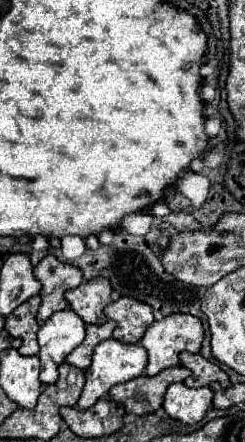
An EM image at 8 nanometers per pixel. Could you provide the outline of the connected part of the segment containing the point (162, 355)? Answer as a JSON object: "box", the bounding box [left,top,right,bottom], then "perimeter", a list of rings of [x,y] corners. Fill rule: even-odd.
{"box":[141,313,203,377],"perimeter":[[[173,313],[147,327],[141,345],[149,353],[147,375],[153,377],[163,369],[179,365],[179,353],[197,353],[203,343],[201,319],[185,313]]]}

